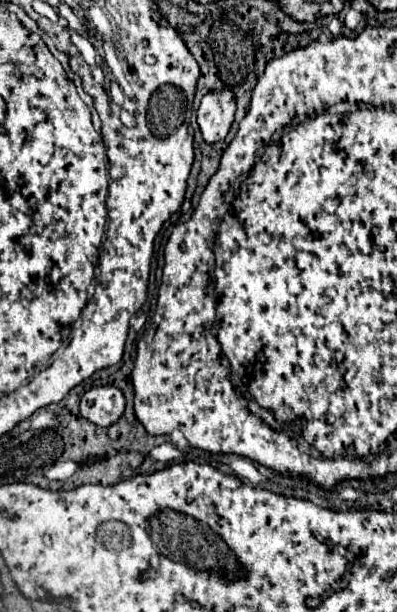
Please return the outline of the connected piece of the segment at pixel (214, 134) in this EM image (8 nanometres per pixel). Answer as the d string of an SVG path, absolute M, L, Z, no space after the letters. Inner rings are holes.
M210 91L198 107L198 125L206 143L222 141L234 121L234 95L232 91Z

